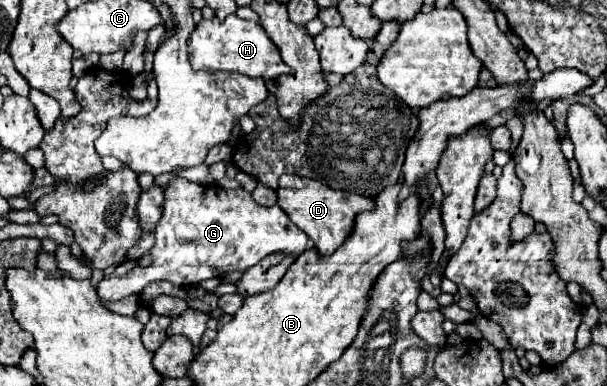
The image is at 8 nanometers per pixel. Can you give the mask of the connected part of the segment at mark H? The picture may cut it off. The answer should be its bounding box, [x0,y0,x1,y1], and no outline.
[188,16,290,80]

